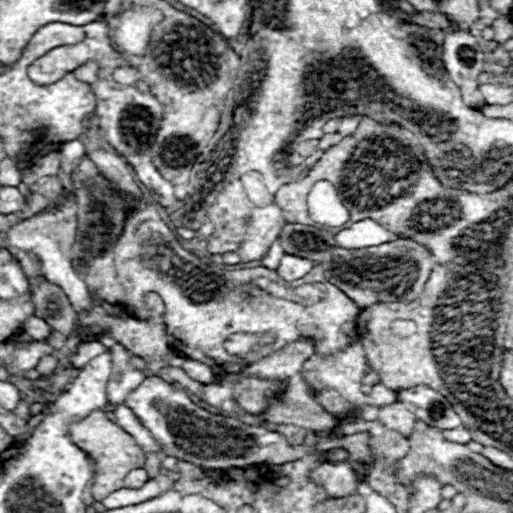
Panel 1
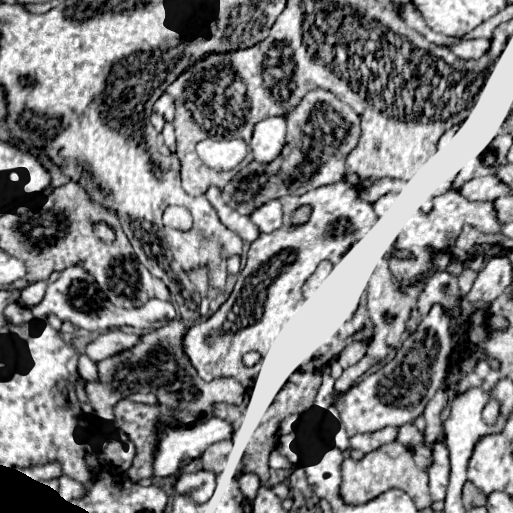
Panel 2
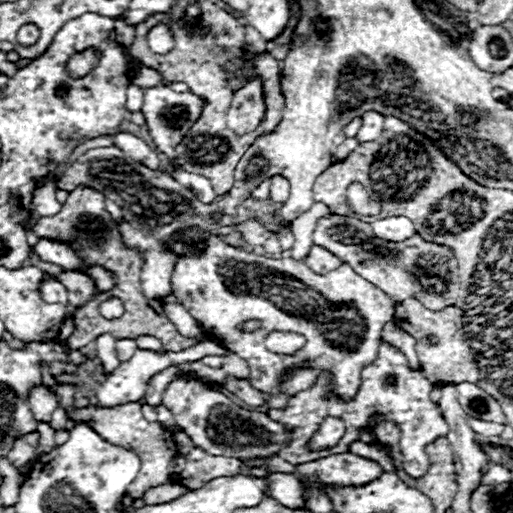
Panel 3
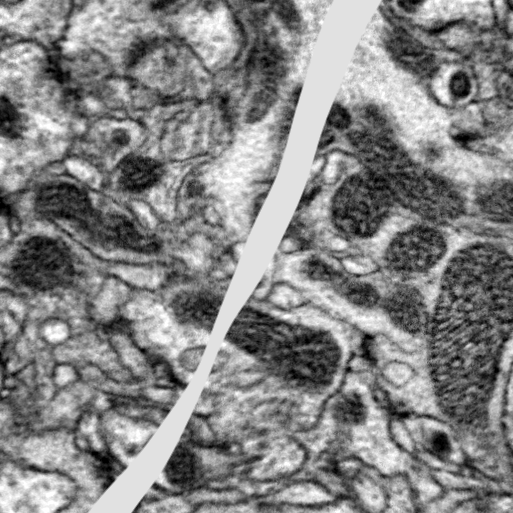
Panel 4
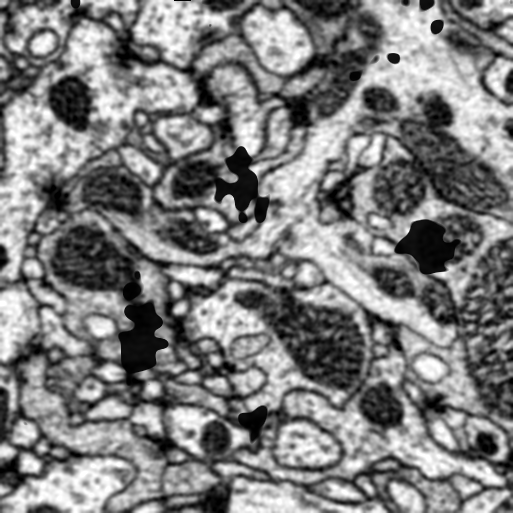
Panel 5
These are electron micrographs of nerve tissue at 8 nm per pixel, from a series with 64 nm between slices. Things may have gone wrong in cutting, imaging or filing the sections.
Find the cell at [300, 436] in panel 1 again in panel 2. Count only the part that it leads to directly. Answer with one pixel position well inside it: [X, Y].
[433, 292]

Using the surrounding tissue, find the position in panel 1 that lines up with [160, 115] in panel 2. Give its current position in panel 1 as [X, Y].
[334, 130]

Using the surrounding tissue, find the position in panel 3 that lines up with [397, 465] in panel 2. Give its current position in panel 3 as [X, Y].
[155, 451]

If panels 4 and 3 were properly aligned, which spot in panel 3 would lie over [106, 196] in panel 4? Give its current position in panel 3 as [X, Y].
[162, 172]

